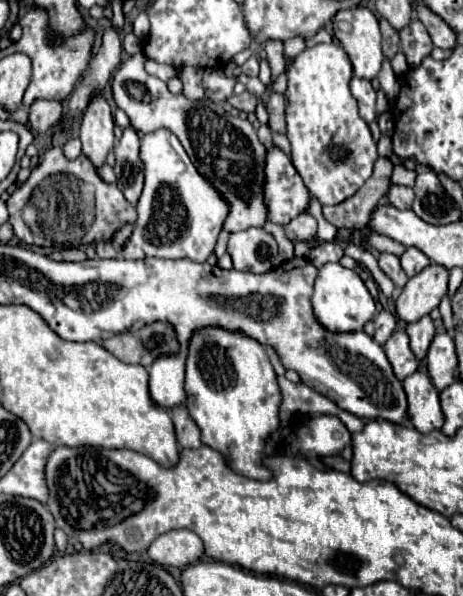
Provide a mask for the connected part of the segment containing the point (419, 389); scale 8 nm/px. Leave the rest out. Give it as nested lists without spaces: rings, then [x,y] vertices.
[[[415,371],[403,381],[403,387],[409,401],[409,421],[415,425],[415,429],[421,433],[441,429],[443,413],[439,405],[439,391],[431,383],[429,375]]]

